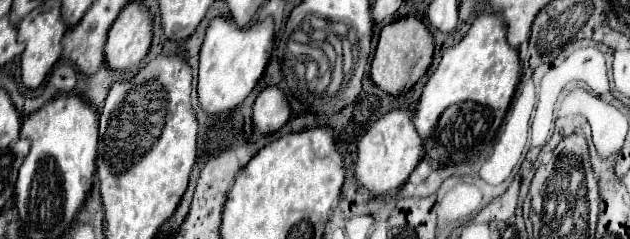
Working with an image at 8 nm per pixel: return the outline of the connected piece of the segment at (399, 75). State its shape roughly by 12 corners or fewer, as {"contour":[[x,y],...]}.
{"contour":[[416,17],[384,25],[372,81],[390,95],[432,65],[434,39]]}

